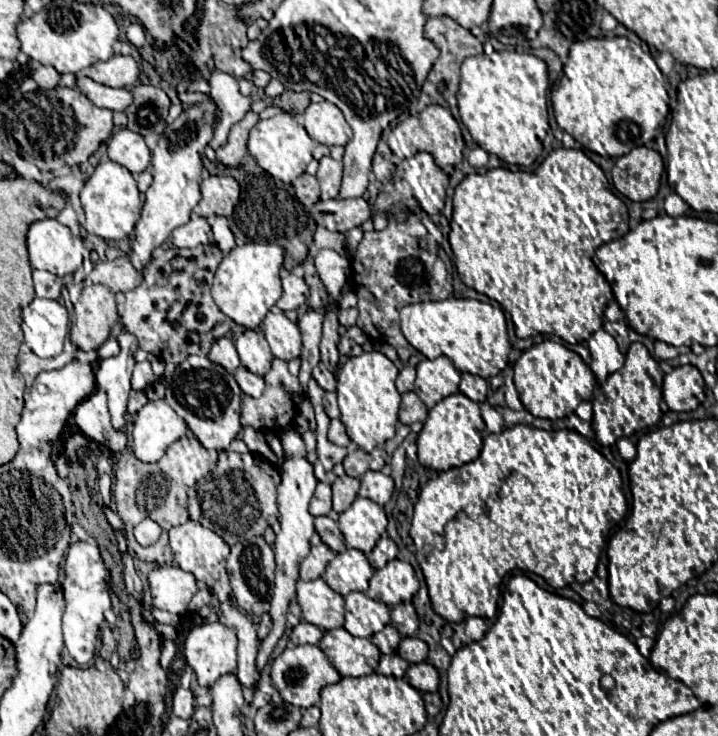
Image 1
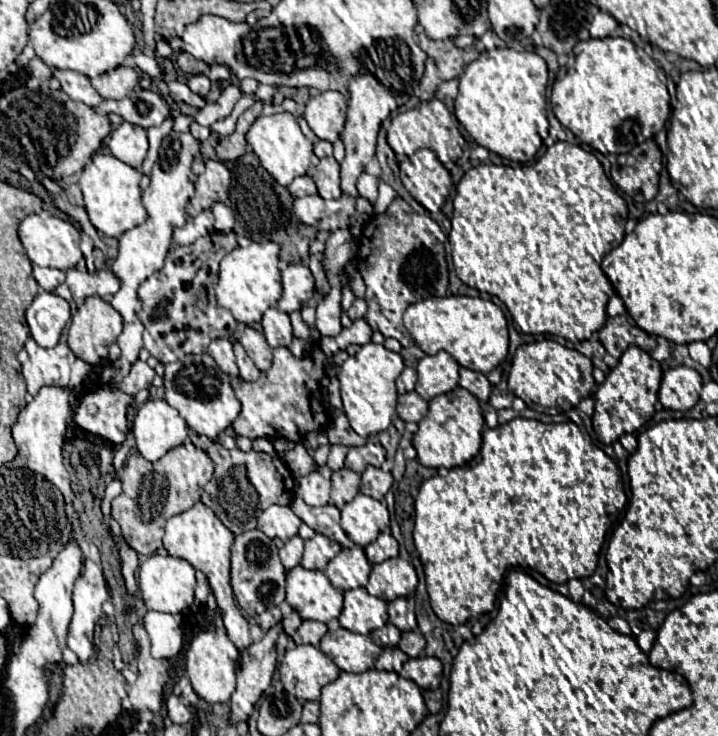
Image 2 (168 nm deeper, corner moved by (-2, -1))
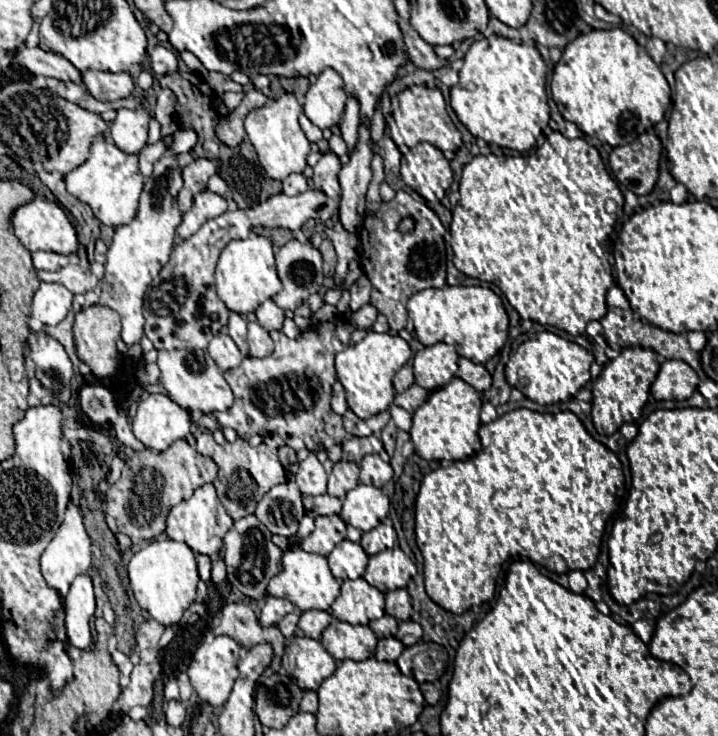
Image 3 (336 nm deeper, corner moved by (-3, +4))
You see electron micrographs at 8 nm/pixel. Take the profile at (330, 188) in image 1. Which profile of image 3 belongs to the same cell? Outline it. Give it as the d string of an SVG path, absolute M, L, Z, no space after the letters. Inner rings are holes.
M327 152L321 156L321 160L313 166L313 184L317 190L325 192L331 198L339 198L339 168L341 162L333 152Z

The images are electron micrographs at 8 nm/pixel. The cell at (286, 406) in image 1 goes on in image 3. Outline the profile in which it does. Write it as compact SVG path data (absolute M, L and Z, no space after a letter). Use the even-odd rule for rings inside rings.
M337 317L333 321L323 322L303 331L303 334L301 334L297 340L289 340L283 332L271 332L273 342L275 342L275 350L273 350L273 354L271 354L271 356L267 356L267 358L245 358L237 368L233 368L233 370L227 370L227 372L225 372L225 380L227 380L227 384L229 384L229 386L231 386L231 390L233 390L235 402L233 402L233 406L231 406L227 412L215 412L215 416L217 416L219 424L221 424L221 426L229 426L229 428L233 428L233 430L243 438L243 440L249 440L253 434L261 434L261 436L265 436L265 434L275 432L275 434L279 434L279 436L285 440L285 444L287 444L287 446L291 446L293 450L301 450L301 448L313 450L317 444L321 444L321 446L323 446L323 450L329 450L333 444L343 442L343 440L345 440L345 430L343 430L343 424L341 424L341 416L339 416L339 414L335 414L335 412L331 410L330 399L332 387L337 381L334 364L335 356L337 353L349 346L349 336L351 336L351 332L353 332L353 330L355 330L355 326L353 326L353 324L349 324L345 318Z

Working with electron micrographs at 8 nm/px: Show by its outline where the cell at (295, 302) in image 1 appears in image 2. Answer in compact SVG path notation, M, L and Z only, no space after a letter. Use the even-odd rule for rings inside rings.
M302 263L282 267L282 297L278 309L284 313L300 311L314 293L314 277Z

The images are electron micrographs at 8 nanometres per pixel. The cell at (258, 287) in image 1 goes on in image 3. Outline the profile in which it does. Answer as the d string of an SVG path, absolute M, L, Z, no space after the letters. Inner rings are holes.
M257 234L245 240L231 240L221 252L215 278L217 278L217 296L225 302L225 306L231 312L237 314L255 312L255 308L259 308L263 300L273 298L281 290L281 280L275 272L275 256L271 240L267 236Z

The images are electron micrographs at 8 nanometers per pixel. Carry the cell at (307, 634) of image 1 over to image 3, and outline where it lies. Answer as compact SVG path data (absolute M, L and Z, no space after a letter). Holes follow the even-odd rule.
M307 610L301 614L301 620L297 624L297 634L307 636L313 640L321 638L321 632L331 624L333 616L323 610Z

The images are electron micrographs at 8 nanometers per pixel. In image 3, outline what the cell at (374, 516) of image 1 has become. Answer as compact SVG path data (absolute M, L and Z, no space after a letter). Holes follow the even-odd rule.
M359 484L351 492L347 492L341 518L353 528L369 532L371 528L375 528L375 524L379 524L379 520L385 520L387 512L389 498L375 486Z

